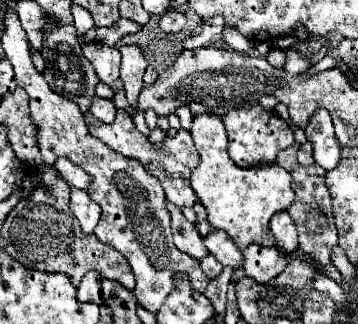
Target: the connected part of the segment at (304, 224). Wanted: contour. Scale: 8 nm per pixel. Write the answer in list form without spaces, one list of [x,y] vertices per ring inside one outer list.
[[[293,143],[291,147],[283,149],[275,161],[275,163],[279,163],[279,167],[289,171],[293,177],[295,201],[287,209],[287,213],[295,221],[295,227],[299,233],[299,249],[303,253],[307,253],[309,257],[313,257],[313,261],[317,261],[325,269],[327,277],[339,281],[341,273],[335,269],[335,265],[331,263],[331,257],[329,257],[333,245],[337,245],[337,229],[335,229],[335,219],[333,219],[333,211],[331,211],[331,197],[329,197],[329,191],[325,187],[325,169],[319,165],[311,165],[311,167],[297,165],[297,159],[295,159],[297,149],[299,149],[299,145]]]

